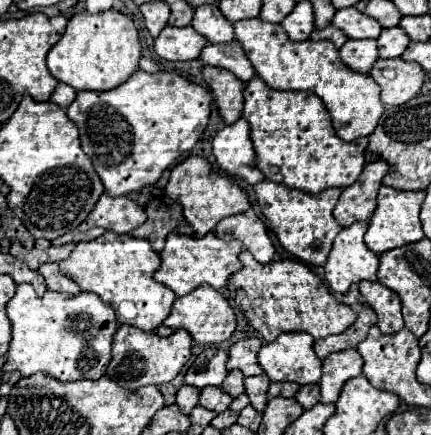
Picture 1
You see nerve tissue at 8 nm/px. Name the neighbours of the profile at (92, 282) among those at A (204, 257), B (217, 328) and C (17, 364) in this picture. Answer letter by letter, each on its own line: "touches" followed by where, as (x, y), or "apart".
A: touches (161, 282)
B: touches (167, 315)
C: touches (105, 302)

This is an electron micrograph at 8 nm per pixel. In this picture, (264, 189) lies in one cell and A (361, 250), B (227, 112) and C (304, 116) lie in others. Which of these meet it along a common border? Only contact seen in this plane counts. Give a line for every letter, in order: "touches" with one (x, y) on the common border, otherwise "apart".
A: touches (332, 246)
B: apart
C: touches (302, 190)

